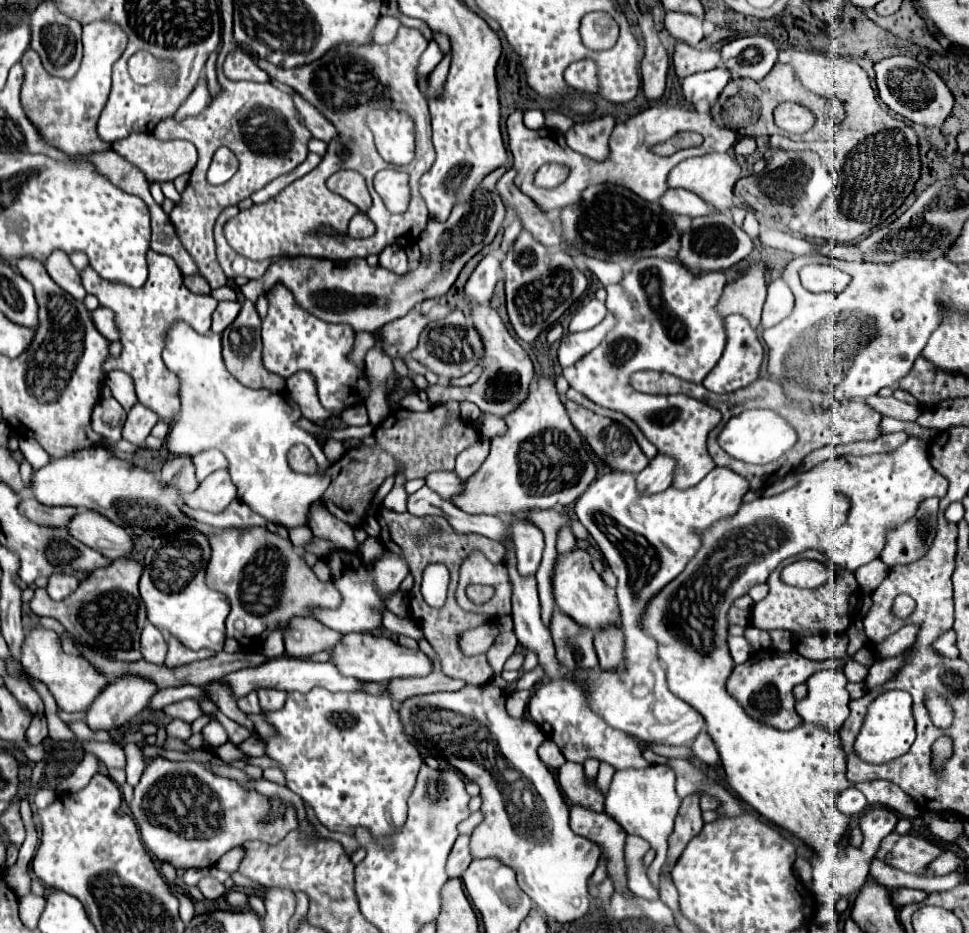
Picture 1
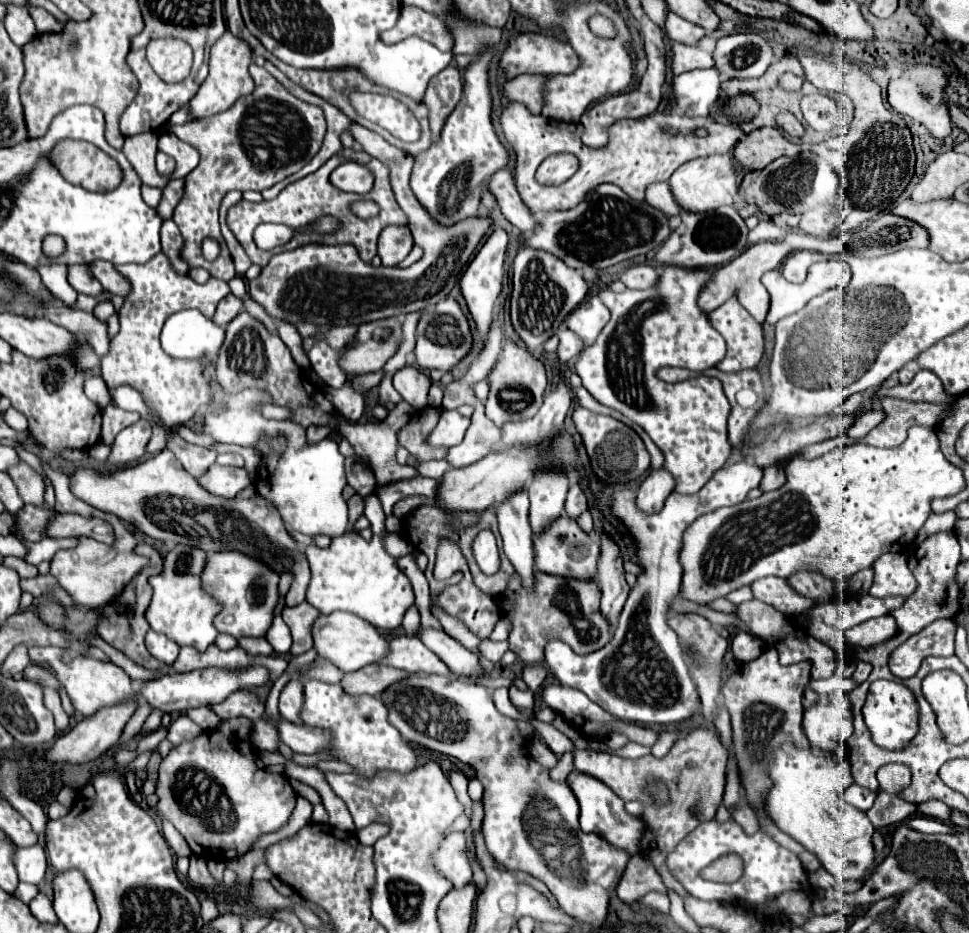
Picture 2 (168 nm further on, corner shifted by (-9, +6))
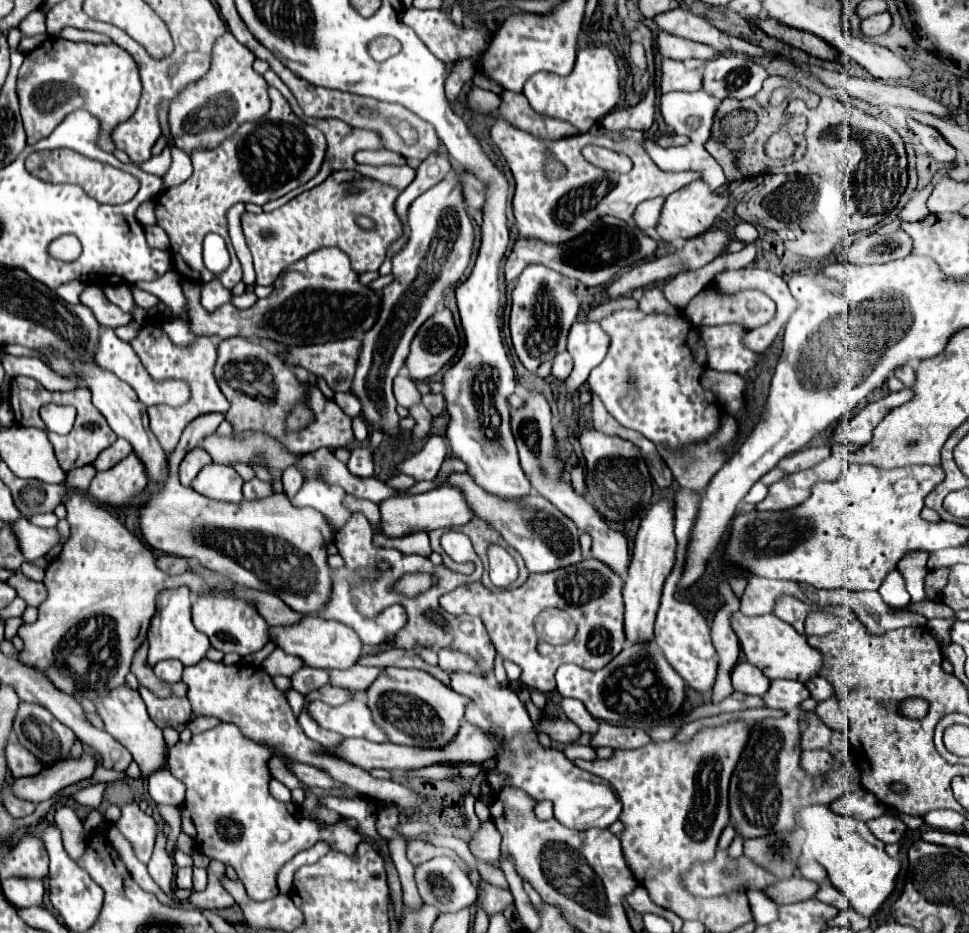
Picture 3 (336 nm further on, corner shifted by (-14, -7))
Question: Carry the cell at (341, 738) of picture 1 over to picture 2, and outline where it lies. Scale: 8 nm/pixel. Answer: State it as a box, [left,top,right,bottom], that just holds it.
[302,679,416,777]

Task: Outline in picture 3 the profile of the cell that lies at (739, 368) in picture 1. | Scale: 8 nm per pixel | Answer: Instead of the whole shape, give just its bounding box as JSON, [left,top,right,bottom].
[699,324,759,374]

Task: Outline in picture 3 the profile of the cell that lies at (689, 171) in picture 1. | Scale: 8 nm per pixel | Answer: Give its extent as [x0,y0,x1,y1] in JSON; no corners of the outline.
[657,180,729,242]

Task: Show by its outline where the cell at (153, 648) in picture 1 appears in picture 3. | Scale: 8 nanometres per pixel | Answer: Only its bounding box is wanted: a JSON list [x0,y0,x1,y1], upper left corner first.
[155,660,183,682]

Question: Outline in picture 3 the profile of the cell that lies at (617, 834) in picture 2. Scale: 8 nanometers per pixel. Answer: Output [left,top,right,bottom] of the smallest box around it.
[449,672,621,830]

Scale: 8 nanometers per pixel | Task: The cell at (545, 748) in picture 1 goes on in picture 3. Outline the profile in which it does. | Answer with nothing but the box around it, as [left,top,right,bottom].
[591,722,651,750]

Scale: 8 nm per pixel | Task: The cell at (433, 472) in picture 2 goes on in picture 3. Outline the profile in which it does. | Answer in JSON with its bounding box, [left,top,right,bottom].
[387,474,417,490]

